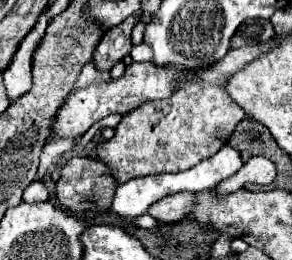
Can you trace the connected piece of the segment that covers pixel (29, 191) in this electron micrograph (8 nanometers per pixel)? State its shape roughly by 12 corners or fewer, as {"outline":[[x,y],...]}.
{"outline":[[31,182],[23,192],[23,202],[45,202],[47,188]]}

